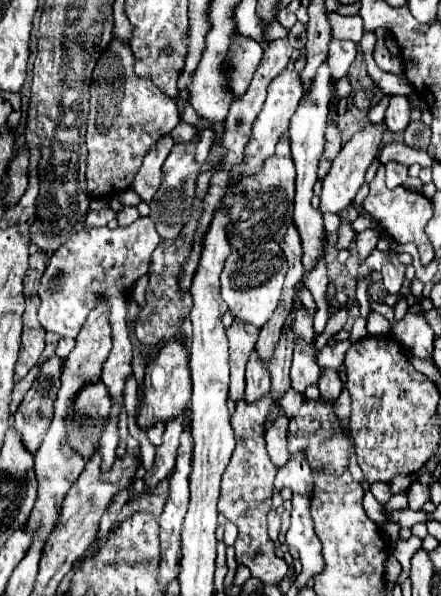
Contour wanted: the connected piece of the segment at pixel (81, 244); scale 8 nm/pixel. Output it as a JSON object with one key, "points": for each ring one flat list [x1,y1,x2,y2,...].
{"points":[[138,218,134,220,134,224,114,230,110,230,108,226,82,228,52,254,38,290,42,302,38,314,42,326,46,328,46,332,54,332,68,338,78,336,80,326,84,324,90,308,96,306,96,294,106,296,106,304,110,306,112,349,102,368,102,382,108,386,110,396,118,400,118,404,122,404,122,412,118,414,118,430,120,438,128,442,130,434,126,426,128,414,124,408,124,388,128,376,132,376,132,344,126,332,126,294,132,284,148,272,150,256,158,244,160,236,150,218]]}

